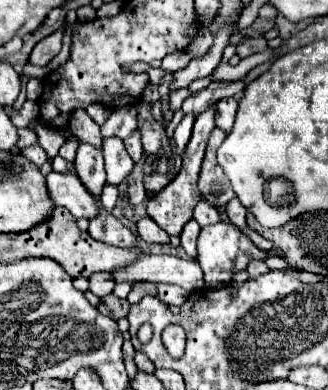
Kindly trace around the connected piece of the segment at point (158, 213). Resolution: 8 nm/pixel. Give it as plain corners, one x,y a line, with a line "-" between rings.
209,106
195,120
191,140
189,140
189,144
187,144
187,148
183,152
183,168
181,168
181,172
175,176
175,180
171,180
171,184
167,184
161,192
157,192
147,202
147,216
153,222
157,222
171,236
179,236
181,234
183,226
193,216
195,204
201,200
201,194
199,194
199,188
197,188
197,176
199,176
201,162
203,162
203,154
205,154
205,148
207,148
207,138
209,138
209,134
211,134
213,128
215,128
215,106

